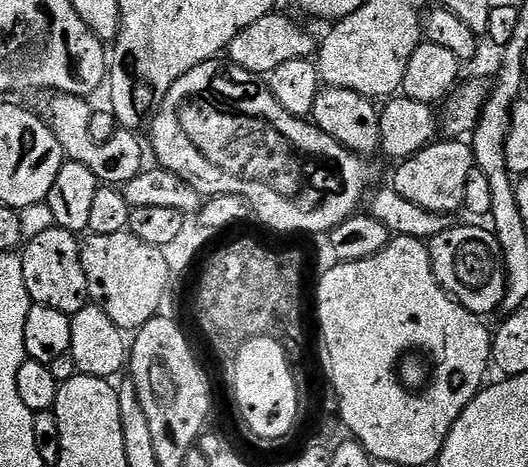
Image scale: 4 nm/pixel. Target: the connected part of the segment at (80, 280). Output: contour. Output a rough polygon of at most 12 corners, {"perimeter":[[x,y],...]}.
{"perimeter":[[53,227],[26,241],[33,305],[67,317],[90,304],[82,241]]}

